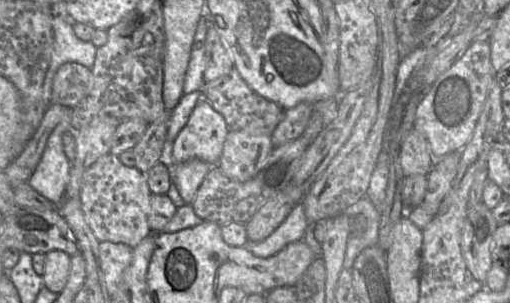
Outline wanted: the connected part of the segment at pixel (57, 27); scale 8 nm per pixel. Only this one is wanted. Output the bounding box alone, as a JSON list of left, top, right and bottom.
[42,18,97,106]

